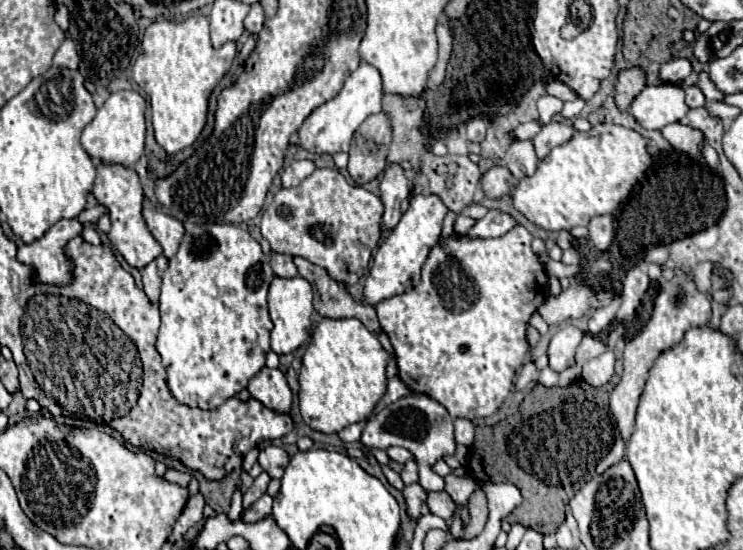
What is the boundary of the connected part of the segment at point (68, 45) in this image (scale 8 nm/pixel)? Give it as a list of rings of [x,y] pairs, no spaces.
[[[65,33],[65,41],[63,41],[61,47],[57,49],[55,59],[53,59],[53,65],[55,65],[55,67],[77,69],[77,65],[79,65],[79,55],[77,55],[77,51],[75,51],[75,45],[73,45],[69,33]]]

